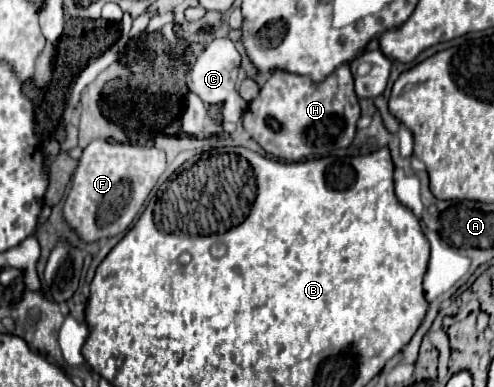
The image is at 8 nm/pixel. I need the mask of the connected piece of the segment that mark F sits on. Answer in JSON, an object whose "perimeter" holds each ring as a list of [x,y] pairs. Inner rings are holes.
{"perimeter":[[[94,140],[80,156],[80,164],[72,178],[72,188],[62,210],[64,220],[86,244],[122,234],[136,218],[164,170],[166,154],[154,146]]]}

